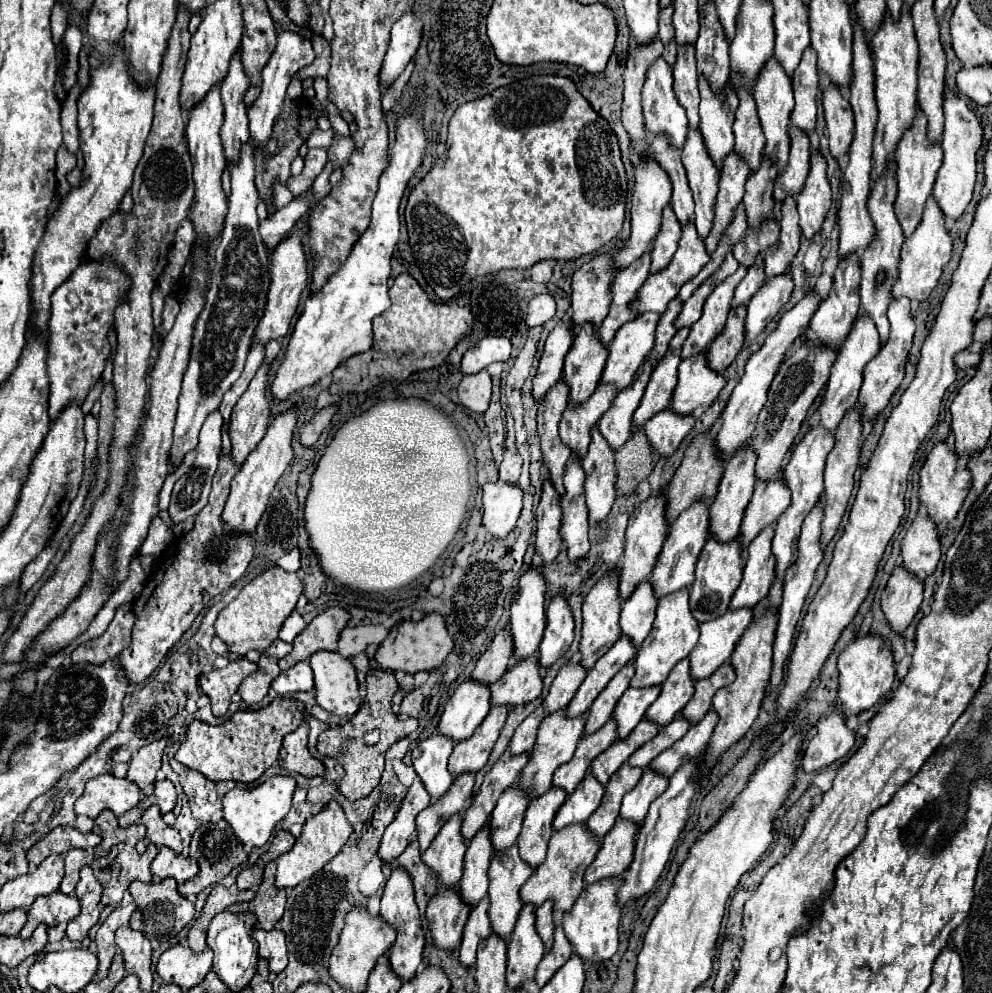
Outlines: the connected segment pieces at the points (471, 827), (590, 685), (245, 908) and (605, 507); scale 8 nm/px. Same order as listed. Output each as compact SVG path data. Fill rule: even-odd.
M528 754L512 756L512 758L500 758L490 772L486 772L484 782L480 786L478 796L474 796L472 808L468 808L464 820L462 820L462 836L466 840L472 840L486 820L490 818L498 798L516 784L518 776L522 774L522 768L528 764Z
M622 636L616 642L616 646L612 646L588 672L586 680L582 682L576 696L572 698L572 702L566 708L566 716L568 718L584 716L590 710L596 696L606 688L606 684L616 676L616 672L634 658L634 654L636 654L636 650L632 648L632 642L626 636Z
M268 862L264 868L264 880L256 892L256 898L250 902L238 902L230 906L230 912L254 912L258 916L260 928L272 930L276 922L284 914L286 906L286 890L278 890L274 886L274 872L276 872L276 862Z
M592 428L592 444L588 448L588 456L582 464L586 472L586 504L590 510L588 522L596 526L600 520L606 520L614 498L616 498L616 470L614 470L614 450L602 438L598 428Z

